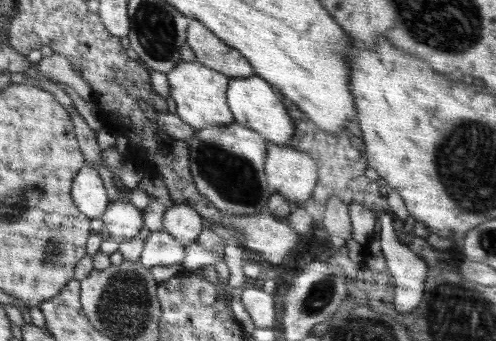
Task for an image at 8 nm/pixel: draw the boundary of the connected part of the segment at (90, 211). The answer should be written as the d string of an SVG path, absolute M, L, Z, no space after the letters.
M90 166L81 167L71 185L74 205L90 219L102 218L109 200L98 171Z

